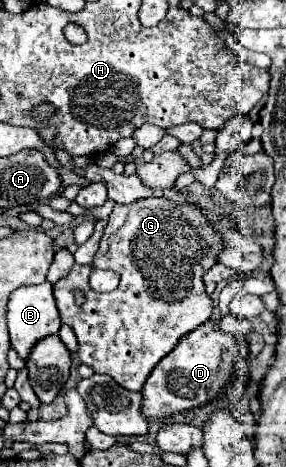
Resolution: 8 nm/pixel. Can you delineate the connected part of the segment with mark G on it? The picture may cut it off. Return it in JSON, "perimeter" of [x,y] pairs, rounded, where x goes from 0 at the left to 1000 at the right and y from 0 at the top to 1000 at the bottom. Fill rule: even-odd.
{"perimeter":[[[549,422],[493,426],[493,430],[458,435],[458,439],[402,439],[395,456],[381,460],[381,478],[374,478],[374,486],[367,486],[367,499],[360,499],[360,507],[353,507],[353,525],[346,525],[346,537],[339,537],[325,563],[318,563],[318,567],[255,567],[248,580],[241,580],[241,589],[220,593],[220,597],[206,597],[206,602],[185,610],[185,632],[192,632],[192,645],[199,645],[199,662],[206,662],[213,687],[234,692],[234,696],[248,696],[255,709],[262,709],[262,717],[269,717],[269,730],[276,730],[269,756],[276,756],[283,777],[311,782],[332,799],[388,803],[423,829],[437,829],[437,833],[451,833],[451,837],[493,837],[493,829],[500,829],[507,812],[521,807],[528,790],[605,747],[605,739],[612,739],[647,713],[661,713],[661,709],[675,709],[682,700],[696,700],[703,692],[731,687],[731,679],[738,679],[738,670],[745,670],[745,653],[738,653],[738,636],[731,636],[724,623],[717,623],[710,585],[738,572],[745,559],[759,559],[759,537],[766,537],[766,533],[773,533],[773,512],[766,512],[766,503],[738,490],[731,473],[710,465],[710,456],[703,456],[703,469],[696,469],[696,460],[689,460],[682,452],[668,452],[668,448],[654,448],[654,443],[626,443],[626,439],[612,439],[605,430],[584,430],[584,426],[549,426]],[[318,576],[388,576],[388,580],[416,585],[416,589],[423,589],[416,615],[409,615],[402,623],[388,623],[388,627],[325,627],[318,615],[311,615]],[[269,623],[283,623],[290,636],[297,636],[297,649],[290,649],[290,653],[269,653],[269,649],[262,649],[262,627],[269,627]]]}

